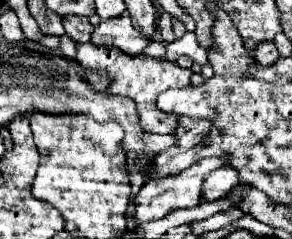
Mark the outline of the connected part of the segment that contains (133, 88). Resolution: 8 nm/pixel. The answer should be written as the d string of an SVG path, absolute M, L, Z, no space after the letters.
M94 43L78 45L78 53L76 53L74 59L86 69L106 71L110 75L110 85L108 85L106 93L108 95L122 95L122 97L136 101L138 115L140 115L142 127L146 131L150 131L150 133L172 133L172 131L176 131L178 115L166 115L164 111L158 111L158 107L154 107L154 99L168 87L190 87L192 85L190 83L192 69L182 69L172 61L152 59L152 57L146 57L146 55L130 57L130 55L118 51L118 47L98 47Z

